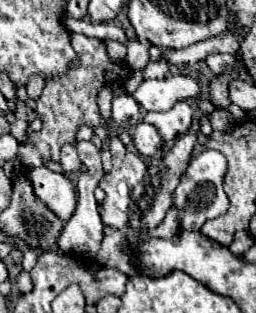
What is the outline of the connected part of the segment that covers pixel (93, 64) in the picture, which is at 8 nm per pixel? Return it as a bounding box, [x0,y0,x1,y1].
[19,33,129,167]

